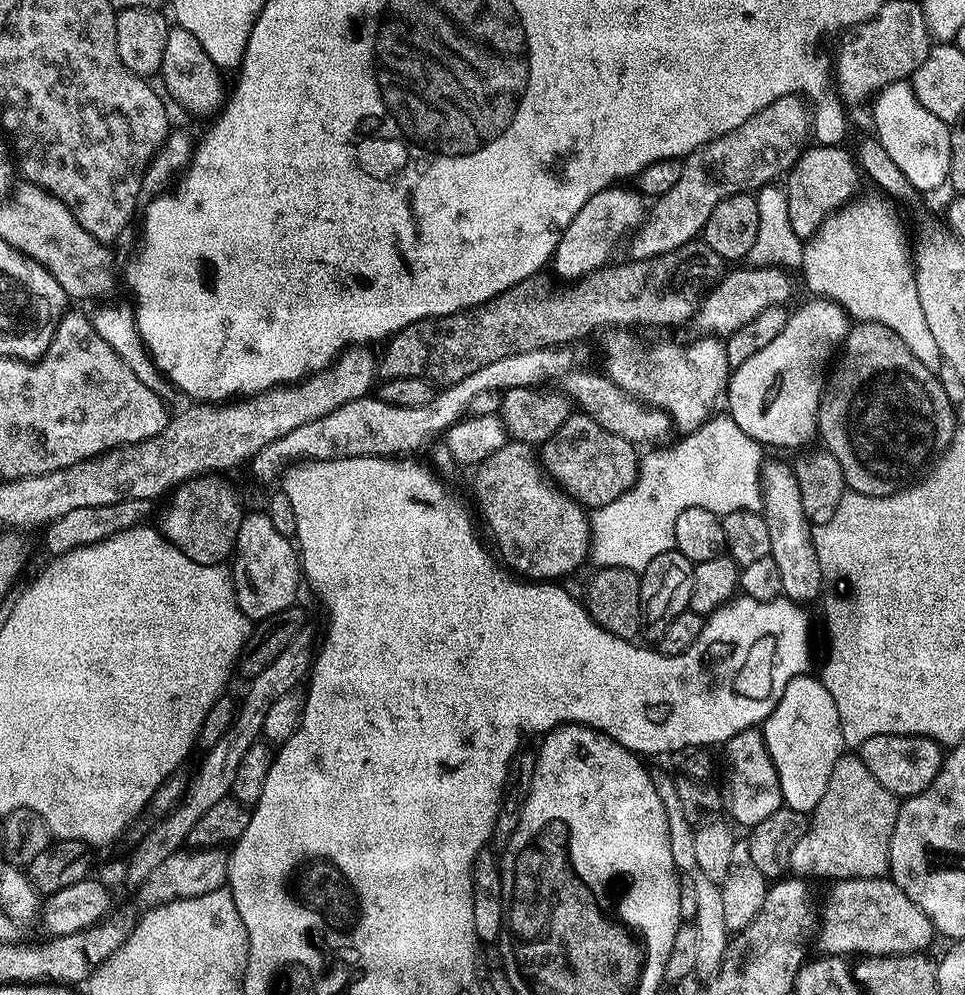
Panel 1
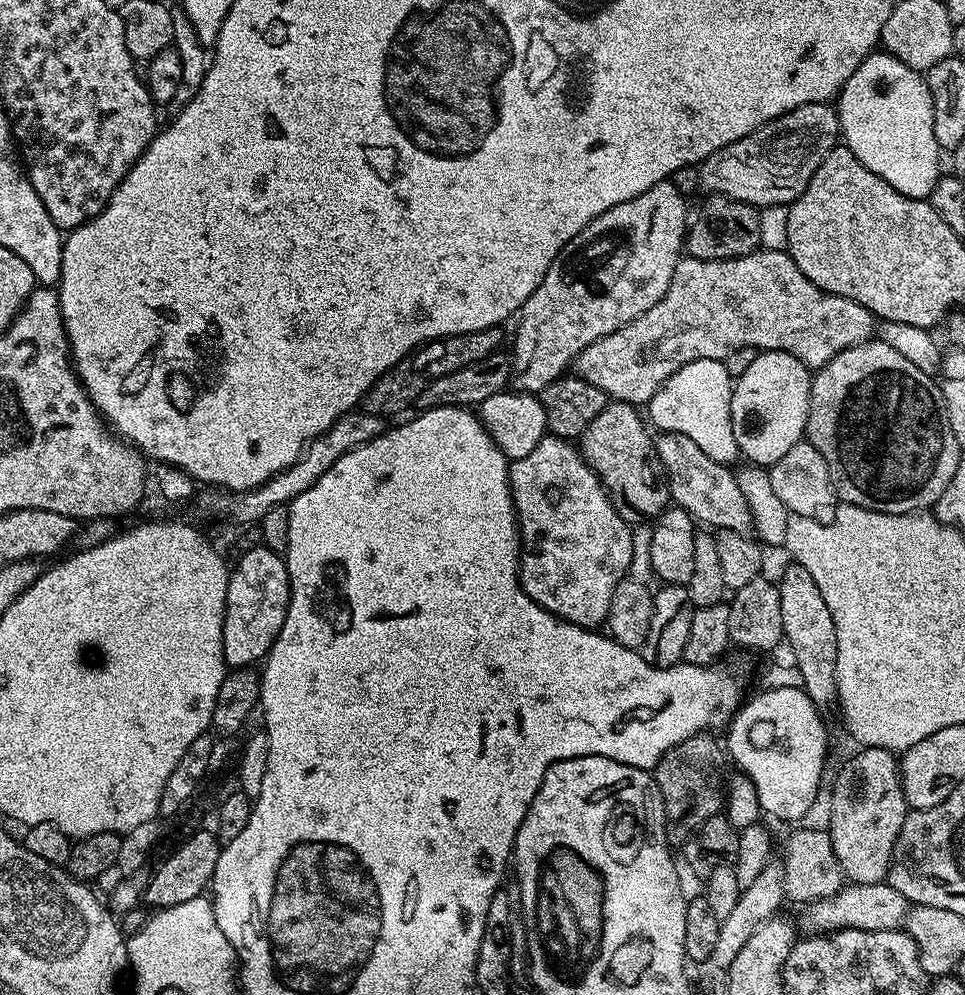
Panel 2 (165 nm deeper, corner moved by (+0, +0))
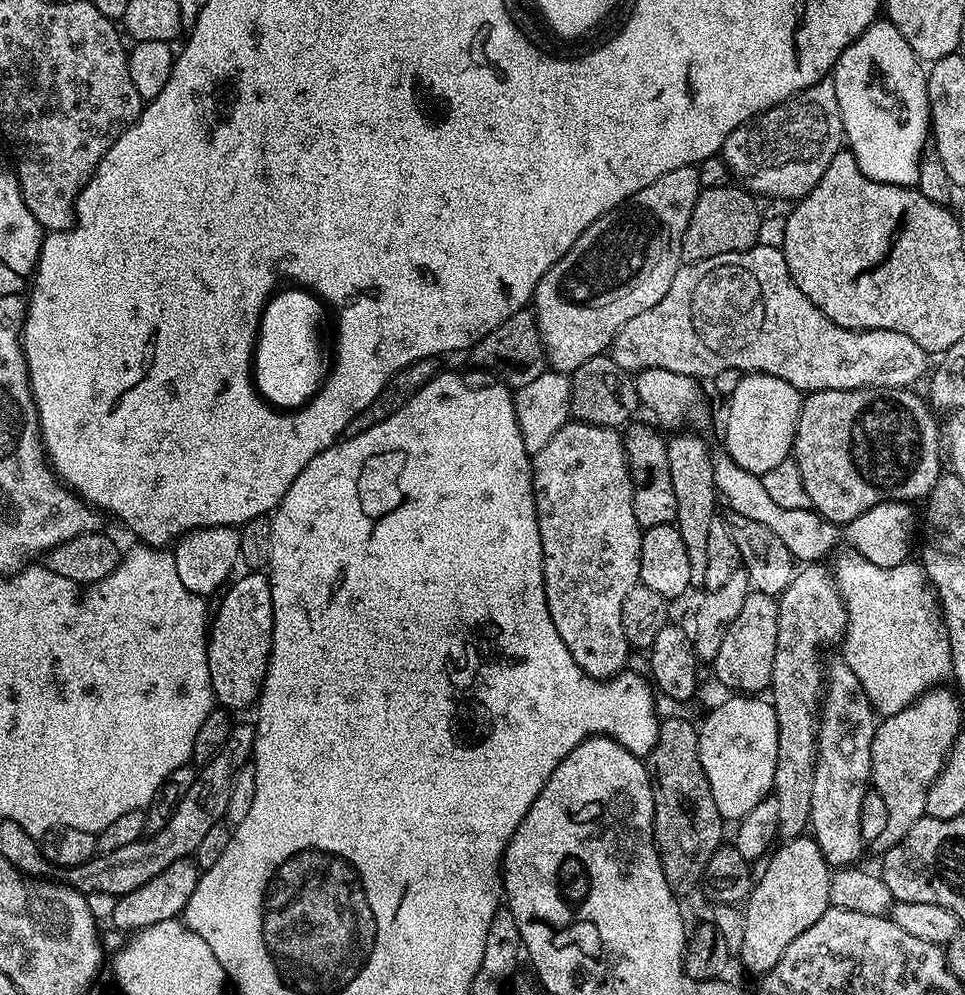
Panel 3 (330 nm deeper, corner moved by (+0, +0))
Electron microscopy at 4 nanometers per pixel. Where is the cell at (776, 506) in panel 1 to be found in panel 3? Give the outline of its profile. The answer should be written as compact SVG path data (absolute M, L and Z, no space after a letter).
M843 658L827 661L809 827L813 840L832 868L855 865L864 850L862 808L871 779L870 750L877 723L877 713L866 690L862 690L862 682L858 682L858 674L846 666Z

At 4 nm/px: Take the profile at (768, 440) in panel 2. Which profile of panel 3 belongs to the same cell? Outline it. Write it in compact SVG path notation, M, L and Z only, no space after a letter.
M761 372L741 375L738 390L727 397L728 421L724 424L727 457L746 471L764 473L790 456L800 417L802 394L790 382Z

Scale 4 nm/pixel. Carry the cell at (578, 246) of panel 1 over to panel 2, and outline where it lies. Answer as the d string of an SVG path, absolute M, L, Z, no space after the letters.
M671 179L658 182L650 186L650 190L638 194L638 198L630 198L630 202L622 202L595 216L577 234L576 253L554 258L538 290L530 294L518 313L520 325L510 347L510 384L515 391L539 394L543 388L550 386L550 382L559 380L573 367L576 355L586 350L590 342L598 342L598 338L606 338L606 334L614 334L614 330L634 322L664 297L686 248L686 233L690 227L688 204L685 196L672 185Z

